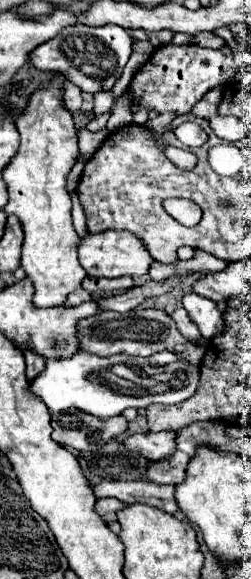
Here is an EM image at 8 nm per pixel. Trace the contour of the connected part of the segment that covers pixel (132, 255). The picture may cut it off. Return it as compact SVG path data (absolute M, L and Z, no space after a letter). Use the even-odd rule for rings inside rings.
M105 230L99 234L87 232L85 238L79 238L77 244L79 264L81 268L95 278L119 278L119 276L145 276L153 258L143 248L141 240L133 236L131 232L119 232L119 230Z

